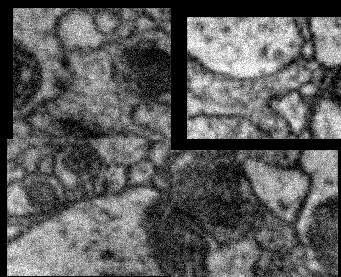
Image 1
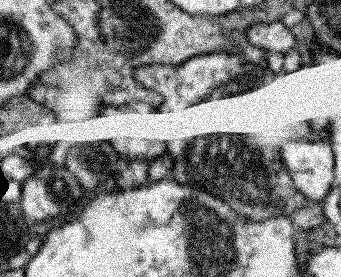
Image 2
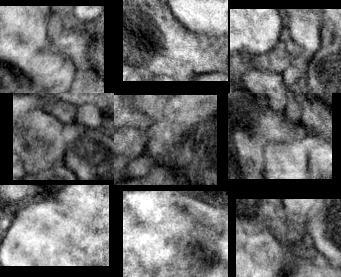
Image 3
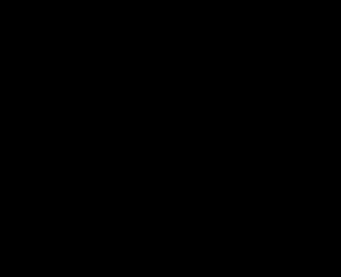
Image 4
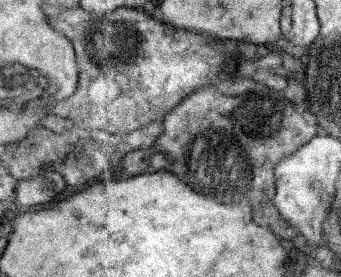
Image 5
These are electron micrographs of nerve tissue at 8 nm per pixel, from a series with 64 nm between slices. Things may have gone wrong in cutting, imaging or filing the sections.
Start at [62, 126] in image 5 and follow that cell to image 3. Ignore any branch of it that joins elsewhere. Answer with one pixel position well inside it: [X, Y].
[65, 113]

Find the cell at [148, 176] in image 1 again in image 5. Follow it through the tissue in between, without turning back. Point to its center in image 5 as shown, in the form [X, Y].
[160, 161]

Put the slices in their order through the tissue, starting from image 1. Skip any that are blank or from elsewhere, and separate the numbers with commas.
1, 2, 3, 5

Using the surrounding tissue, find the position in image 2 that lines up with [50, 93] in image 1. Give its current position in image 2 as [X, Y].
[40, 54]

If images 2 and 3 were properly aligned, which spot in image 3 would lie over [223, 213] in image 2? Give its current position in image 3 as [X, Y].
[213, 218]

